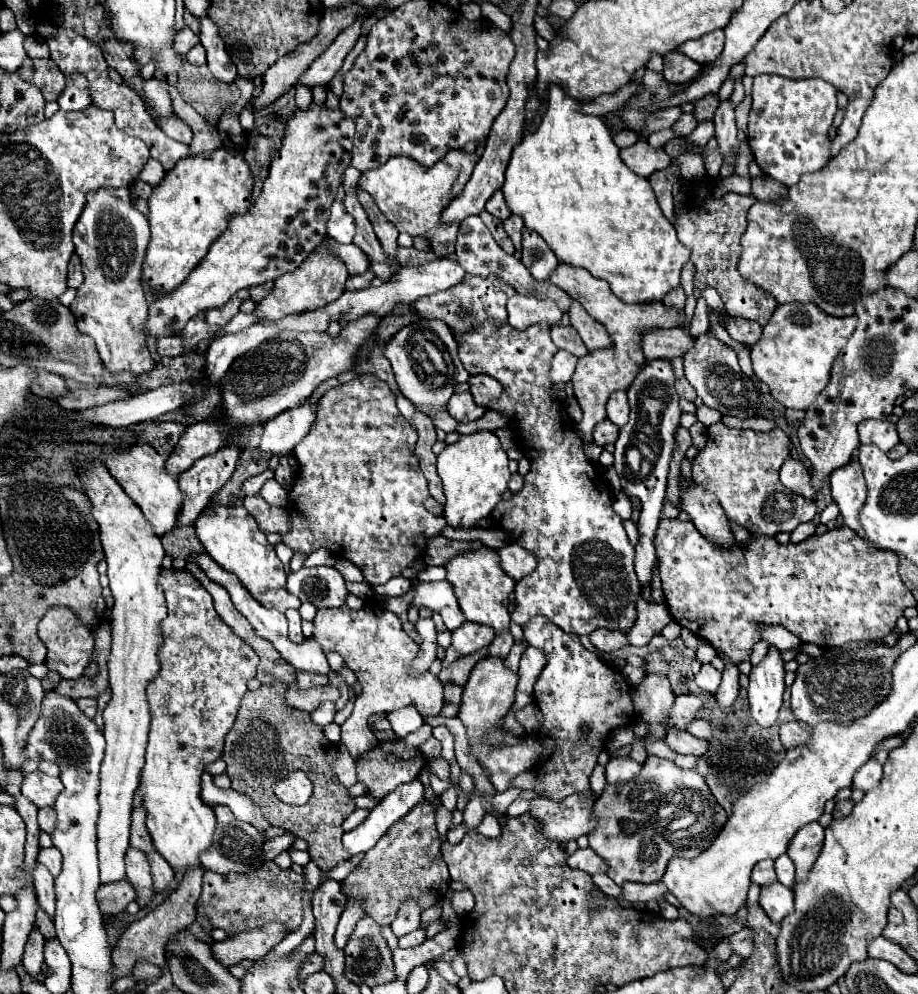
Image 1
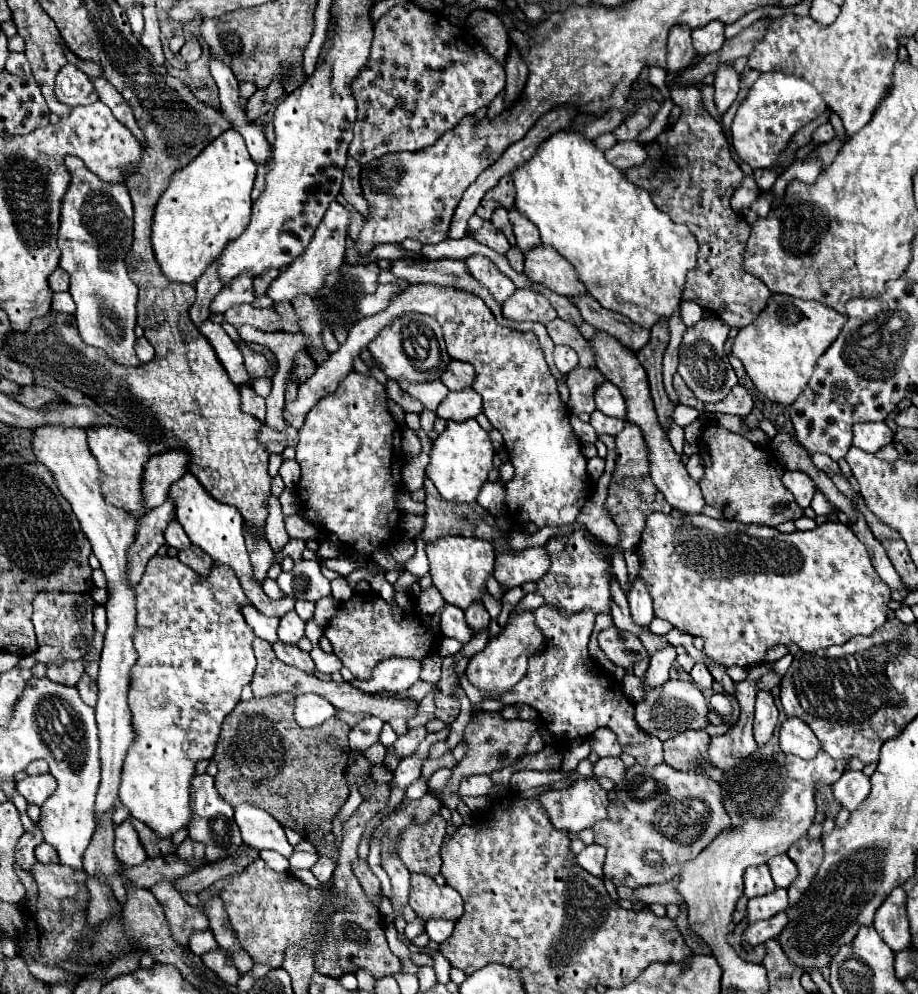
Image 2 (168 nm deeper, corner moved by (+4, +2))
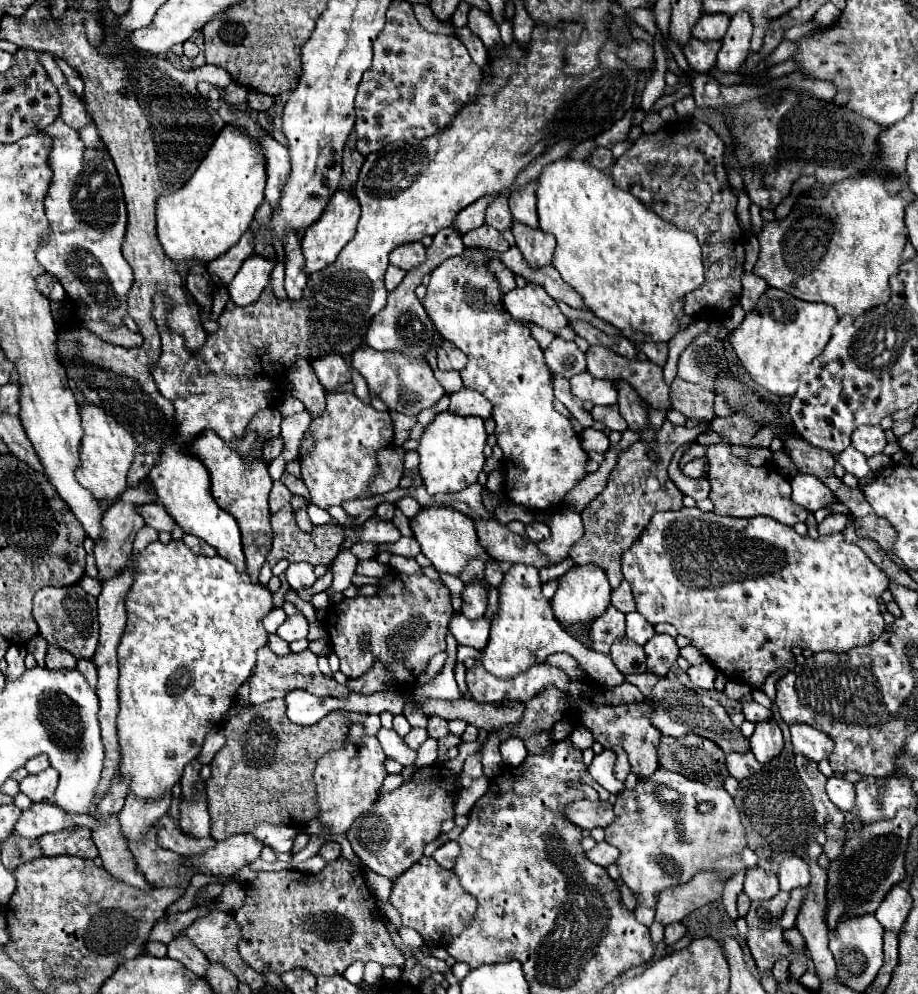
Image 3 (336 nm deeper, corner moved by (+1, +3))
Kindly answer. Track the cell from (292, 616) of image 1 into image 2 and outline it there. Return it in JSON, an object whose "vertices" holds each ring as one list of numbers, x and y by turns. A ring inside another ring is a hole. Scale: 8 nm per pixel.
{"vertices":[[291,610,291,612,287,612,281,618,277,634,279,634,281,642,285,642,285,644,297,644,299,638,305,634,305,622,297,616,295,610]]}

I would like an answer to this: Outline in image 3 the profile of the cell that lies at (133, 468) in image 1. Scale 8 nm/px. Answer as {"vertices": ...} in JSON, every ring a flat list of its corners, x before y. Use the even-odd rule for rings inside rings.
{"vertices":[[92,403,80,405,80,419,84,437,80,441,80,465,76,467,76,481,92,491,96,499,118,497,126,489,126,473,134,459,136,441,112,417,108,417,100,407]]}

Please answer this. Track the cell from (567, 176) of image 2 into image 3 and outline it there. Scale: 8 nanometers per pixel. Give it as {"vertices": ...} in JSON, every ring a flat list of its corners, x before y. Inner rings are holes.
{"vertices":[[558,159,542,169,538,177,538,217,540,229,554,233,558,245,552,265,572,289,582,295,584,305,602,321,614,325,632,343,670,341,684,315,684,297,704,283,702,253,696,235,666,223,634,195,614,187,612,177,588,161]]}

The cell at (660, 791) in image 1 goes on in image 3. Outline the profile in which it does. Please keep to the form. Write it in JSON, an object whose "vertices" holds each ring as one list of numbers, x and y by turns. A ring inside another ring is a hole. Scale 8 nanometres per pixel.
{"vertices":[[658,769,652,777,640,779,634,791,620,791,614,803,614,823,606,827,606,841,620,849,620,859,616,861,622,881,636,893,638,903,654,909,658,893,666,887,676,887,688,883,700,871,712,871,714,861,740,853,746,847,746,833,740,823,734,799,724,787,710,789,704,783,690,781,680,773]]}

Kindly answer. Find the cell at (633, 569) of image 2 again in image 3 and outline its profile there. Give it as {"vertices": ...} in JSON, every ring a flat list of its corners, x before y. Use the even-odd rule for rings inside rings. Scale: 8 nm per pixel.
{"vertices":[[622,581,620,587,612,591,612,605,616,609,620,609,622,613,636,611,636,603,634,603,634,597,632,597,632,591,630,591,628,581]]}

